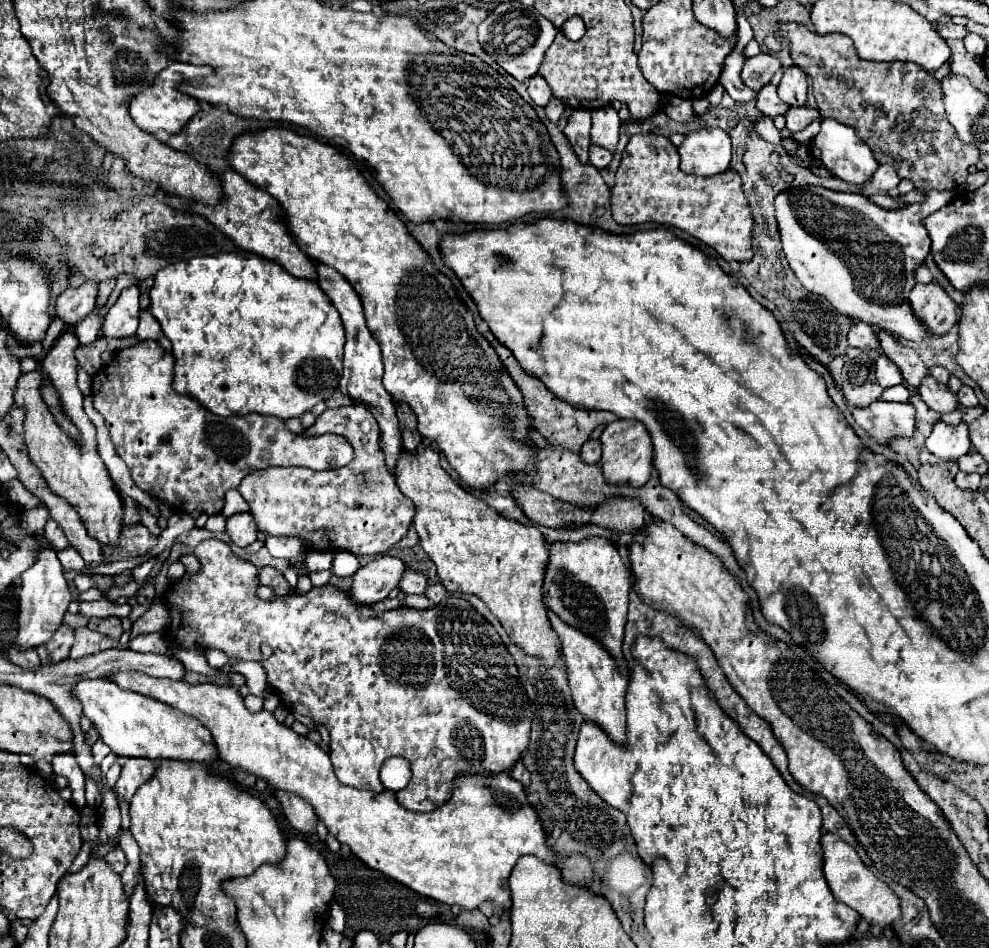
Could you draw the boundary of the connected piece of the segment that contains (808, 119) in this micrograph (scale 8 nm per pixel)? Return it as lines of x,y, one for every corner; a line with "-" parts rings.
801,106
801,108
789,108
787,114
785,114
785,120
787,120
787,130
791,134
803,130
805,126
809,126
815,118
819,118
819,112
817,110
811,110
807,106

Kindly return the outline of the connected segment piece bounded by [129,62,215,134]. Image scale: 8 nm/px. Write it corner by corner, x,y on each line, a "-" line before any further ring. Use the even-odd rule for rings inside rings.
183,62
169,64
169,68
165,68
147,90
139,92
131,100
131,104
129,104
131,118
135,120
135,124
139,128
143,128
149,134
159,132
159,130
165,130
167,134
179,134
187,126
187,122
201,112
199,102
195,98
191,98
189,94
183,94
179,90
179,84
185,78
207,78
207,76
215,76
215,68
211,68
211,66
197,66
197,64
189,64
189,62
185,62
185,64

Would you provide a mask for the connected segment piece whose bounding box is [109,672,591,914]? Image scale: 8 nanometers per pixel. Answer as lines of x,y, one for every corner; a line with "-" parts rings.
117,672
109,678
125,690
157,698
187,716
195,716
211,730
223,762
265,780
273,790
291,792
307,800
327,826
327,832
341,844
347,844
359,860
421,896
449,906
459,904
467,910
477,908
483,900
493,900
495,912
499,914
503,906
511,906
511,896
503,888
503,880
509,878
515,862
525,854
557,864
563,878
571,884
589,886
591,882
591,862
585,856
577,854
571,856
571,862
557,862
545,844
543,826
527,802
523,784
515,782
507,772
495,776
457,774
451,798
443,806
431,812
413,812
403,808
391,790
375,794
343,786
325,750
277,722
271,712
251,712
235,686
189,686
139,672

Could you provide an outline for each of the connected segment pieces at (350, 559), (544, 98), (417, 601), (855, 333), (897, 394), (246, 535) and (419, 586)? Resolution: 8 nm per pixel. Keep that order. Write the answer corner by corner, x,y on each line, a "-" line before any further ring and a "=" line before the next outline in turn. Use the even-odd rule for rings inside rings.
337,552
337,556
333,558
333,574
337,576
351,576
355,570
359,568
359,562
355,560
353,554
343,554
343,552
=
537,74
537,78
529,78
527,80
527,88
529,88
531,100
535,104
539,104
539,106
547,106
547,102
553,98
547,80
543,76
539,76
539,74
=
407,596
403,604
407,608
417,608
417,610
425,610
425,608
431,608
433,606
433,602
427,596
=
855,322
847,334
847,342
849,346
853,348
879,348
877,344
877,336
875,336
875,330
871,326
867,326
865,322
=
899,384
899,386
893,386
893,388
887,388
887,390
883,390
883,400
891,400
891,402
909,402
909,390
903,386
903,384
=
241,512
241,514
233,514
231,518
227,518
227,532
229,532
233,544
249,546
257,540
259,528
257,528
257,522
251,516
251,512
=
407,570
405,576
401,578
399,588
405,594
425,594
427,592
427,578
423,574
417,574
413,570

